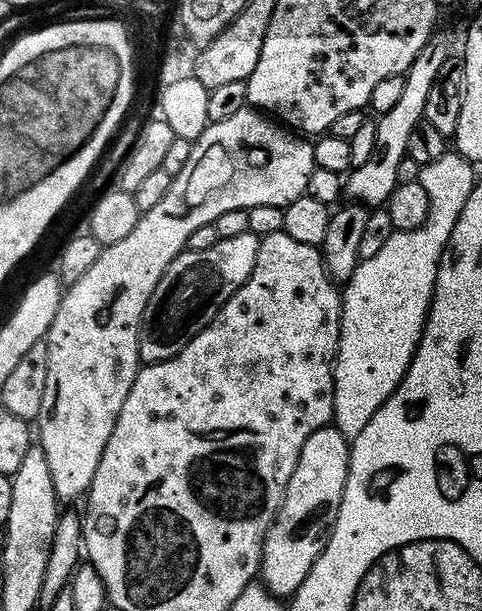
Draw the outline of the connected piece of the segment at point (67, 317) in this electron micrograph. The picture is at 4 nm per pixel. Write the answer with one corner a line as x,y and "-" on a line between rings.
254,107
236,111
232,117
224,119
222,123
211,123
207,126
207,130
196,141
191,143
189,159
185,159
185,167
181,167
181,171
177,171
177,175
171,179
171,186
169,191
165,191
165,196
150,211
139,214
137,227
133,227
133,231
129,231
129,235
125,235
125,239
120,239
118,243
100,248
97,263
93,263
93,267
89,267
89,271
85,271
85,275
81,275
81,279
77,283
70,285
66,292
60,296
57,315
53,315
53,323
49,327
45,338
47,350
49,351
49,383
45,383
45,400
41,403
41,411
37,418
37,443
45,451
45,459
49,459
49,472
53,474
53,487
60,502
67,503
67,501
73,500
74,497
82,498
87,490
91,488
91,480
97,471
97,463
101,463
105,443
109,443
109,435
117,423
121,403
125,403
125,395
129,395
129,387
133,387
135,374
141,368
139,328
141,327
143,312
157,287
157,283
161,279
161,275
165,275
169,263
173,263
175,256
187,248
189,235
193,235
193,231
197,231
197,227
212,224
217,219
217,215
225,215
225,211
249,210
258,205
282,205
286,207
293,199
306,194
309,175
313,175
315,168
317,166
315,164
314,144
306,136
292,135
282,124
276,123
270,116
264,115

